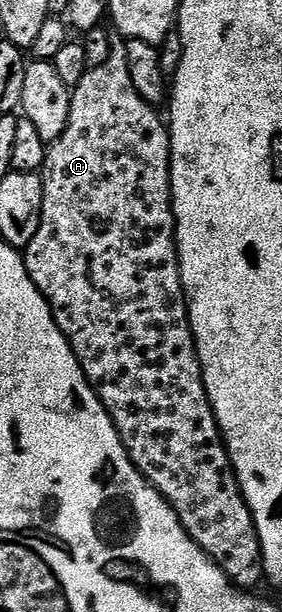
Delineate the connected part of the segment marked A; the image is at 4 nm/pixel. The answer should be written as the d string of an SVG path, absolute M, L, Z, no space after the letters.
M113 41L109 58L101 67L87 70L80 83L71 87L71 92L70 120L66 124L66 132L57 142L49 145L44 161L46 173L43 175L44 199L40 227L34 240L30 240L28 247L22 251L24 263L30 272L30 280L34 280L34 284L52 309L54 320L72 345L72 350L82 364L85 376L88 377L88 383L96 390L96 395L102 400L106 412L112 417L116 431L124 441L124 447L128 449L130 460L143 472L155 490L170 503L178 520L182 520L188 535L219 564L229 580L240 589L251 591L259 582L265 581L264 557L252 513L243 492L240 491L236 474L232 471L232 462L228 458L227 448L224 447L224 437L220 434L220 426L208 399L196 351L196 337L192 335L192 325L188 322L188 299L184 297L180 261L176 255L176 221L172 211L172 140L169 127L161 111L142 100L142 96L138 96L138 88L134 88L134 80L130 80L127 41Z

